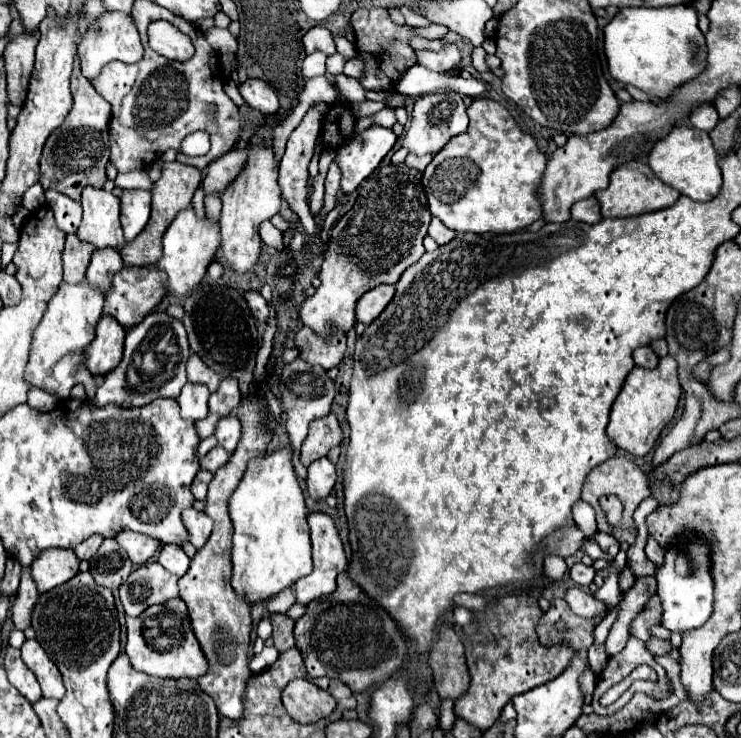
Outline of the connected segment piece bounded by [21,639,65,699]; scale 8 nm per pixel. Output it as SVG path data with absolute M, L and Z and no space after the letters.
M33 639L33 641L25 641L21 647L21 655L25 665L35 673L43 697L53 697L53 699L63 699L65 687L61 681L61 673L55 667L55 663L47 657L47 653L41 649L41 645Z

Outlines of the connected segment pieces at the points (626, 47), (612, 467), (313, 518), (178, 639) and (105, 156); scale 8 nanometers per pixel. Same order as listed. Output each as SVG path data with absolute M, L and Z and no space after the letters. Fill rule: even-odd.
M693 5L625 7L605 25L603 35L611 77L647 95L667 99L677 87L697 79L707 67L707 45L697 27Z
M619 455L619 457L611 457L609 461L605 461L603 465L595 467L595 469L587 475L585 485L583 485L581 499L587 501L587 503L595 509L599 531L603 531L603 533L611 533L617 541L625 539L627 543L633 543L633 541L635 541L635 531L633 531L633 527L635 527L635 523L633 523L633 513L635 513L635 509L639 507L639 503L641 503L643 499L647 499L649 495L651 495L651 489L649 489L649 479L647 479L647 475L645 475L645 473L643 473L643 471L641 471L633 461L631 461L631 459ZM603 495L617 495L619 501L623 503L623 519L621 519L619 527L609 525L609 521L607 521L603 509L599 507L599 499L601 499Z
M309 513L307 523L309 523L309 533L311 533L311 545L313 545L313 573L307 575L307 577L301 577L295 583L297 603L301 603L301 605L307 605L313 599L319 599L323 595L333 593L337 575L347 569L347 557L345 557L343 541L337 533L337 527L335 527L333 519L327 513Z
M173 597L167 603L153 605L145 609L139 617L127 617L125 653L137 671L153 677L197 679L207 673L207 659L199 647L199 641L193 635L187 607L181 597Z
M75 57L71 75L73 107L59 129L51 133L41 155L41 187L55 189L75 201L81 201L81 191L91 185L101 189L107 181L105 165L109 163L109 119L111 105L93 89L93 85L81 75L79 59Z

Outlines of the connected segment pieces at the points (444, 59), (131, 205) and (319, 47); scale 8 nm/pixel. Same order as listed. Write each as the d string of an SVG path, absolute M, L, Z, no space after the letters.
M451 43L451 45L445 45L445 49L441 51L417 51L417 63L423 65L425 69L431 69L431 71L437 71L437 73L447 73L449 69L457 67L459 61L461 61L461 53L459 49Z
M125 189L121 195L121 227L125 241L133 241L149 221L151 191Z
M315 25L313 29L309 29L305 35L303 35L303 49L305 53L313 53L313 51L323 51L325 55L333 55L335 53L335 43L333 43L333 37L331 33L321 27L321 25Z

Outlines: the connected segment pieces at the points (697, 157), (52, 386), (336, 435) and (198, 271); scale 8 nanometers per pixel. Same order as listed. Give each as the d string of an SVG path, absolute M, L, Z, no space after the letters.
M679 125L653 145L649 151L649 167L655 177L677 189L681 195L687 195L693 201L711 201L721 189L721 169L717 157L719 155L705 131Z
M85 281L79 285L61 283L59 291L51 297L49 307L37 325L31 341L29 363L25 367L25 381L31 387L49 391L61 399L69 397L73 385L81 383L87 391L87 397L95 397L97 381L85 367L83 351L95 339L95 325L103 315L103 295L97 289L91 289Z
M329 413L327 417L311 421L309 433L301 447L301 463L305 467L311 465L313 461L325 457L331 447L341 445L341 441L343 441L343 429L335 413Z
M193 205L179 211L177 217L173 219L173 223L169 225L169 229L163 235L163 257L159 259L159 263L155 263L157 269L161 269L169 275L167 291L177 295L177 297L183 297L195 285L199 285L199 281L207 273L207 267L213 261L219 247L221 247L221 227L219 227L219 223L211 221L209 217L203 217L203 219L197 217Z

